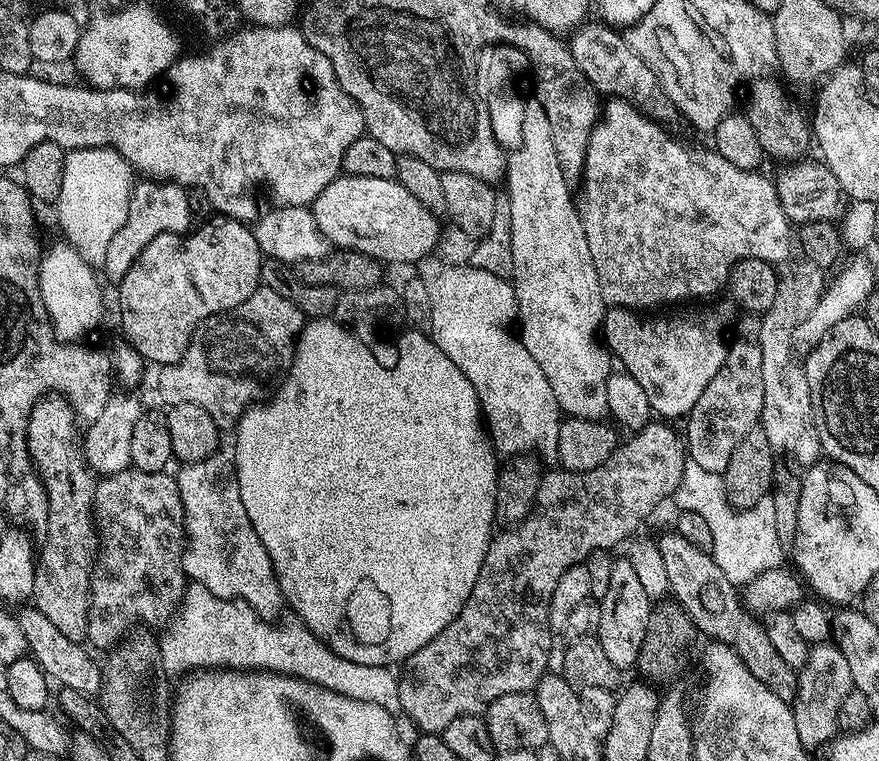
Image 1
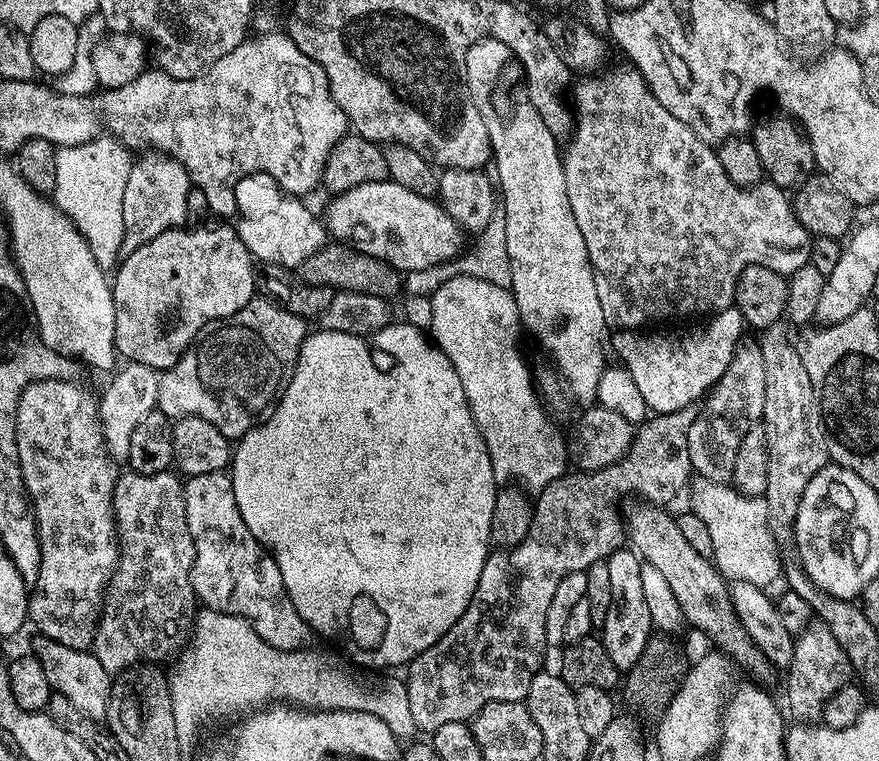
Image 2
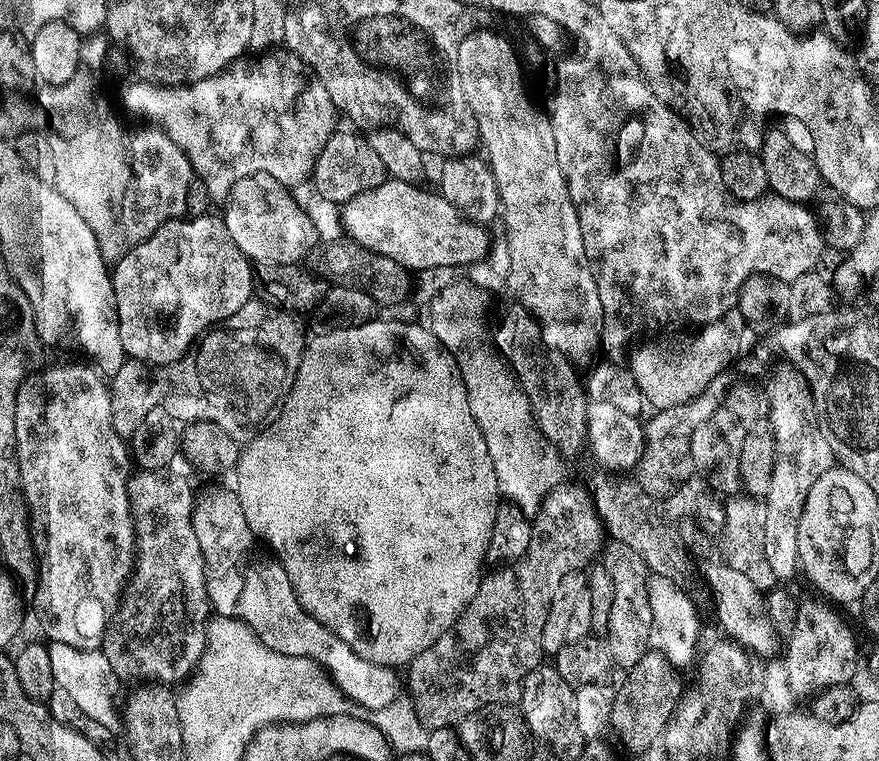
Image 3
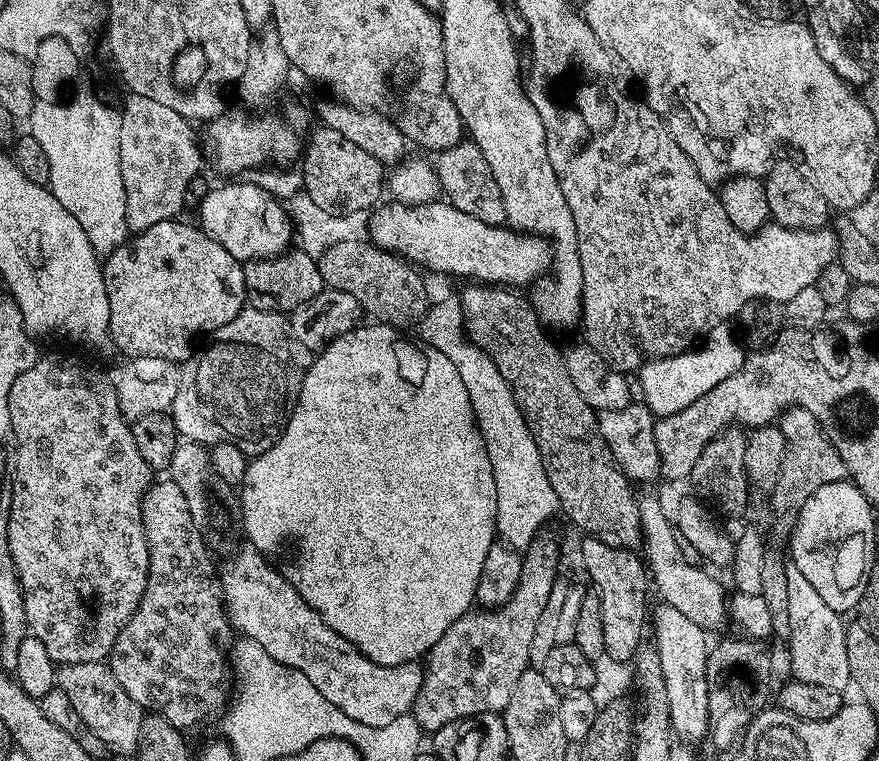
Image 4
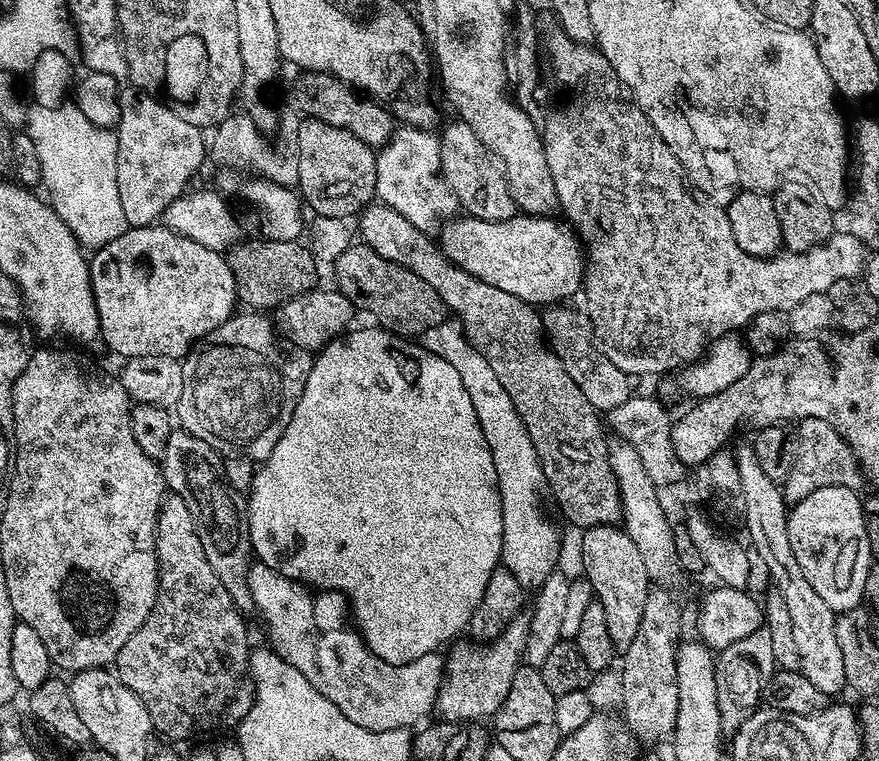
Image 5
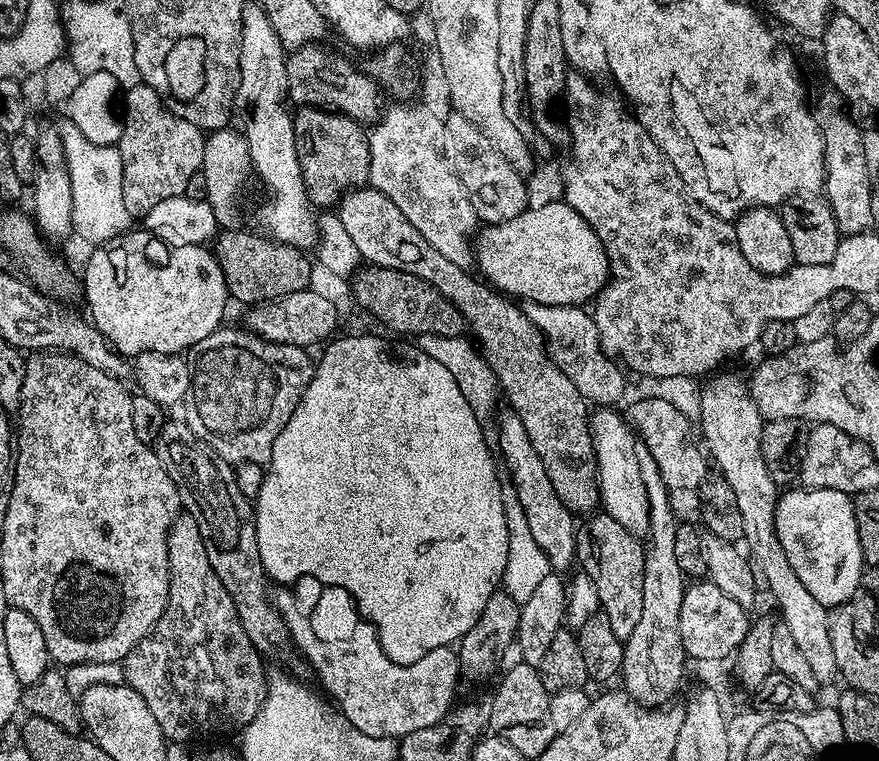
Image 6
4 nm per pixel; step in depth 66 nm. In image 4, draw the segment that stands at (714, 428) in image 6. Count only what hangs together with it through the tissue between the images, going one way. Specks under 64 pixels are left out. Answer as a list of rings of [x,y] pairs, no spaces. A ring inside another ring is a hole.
[[[795,566],[786,567],[786,606],[790,610],[788,660],[792,663],[791,675],[811,685],[828,686],[839,690],[852,684],[850,658],[846,656],[846,624],[841,613],[830,610],[826,601],[810,586],[810,581]]]

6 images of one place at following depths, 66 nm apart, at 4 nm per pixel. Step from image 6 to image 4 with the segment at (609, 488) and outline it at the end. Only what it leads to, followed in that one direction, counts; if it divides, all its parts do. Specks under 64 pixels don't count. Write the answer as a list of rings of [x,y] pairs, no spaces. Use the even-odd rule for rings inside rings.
[[[641,495],[640,501],[640,525],[644,530],[642,541],[643,555],[646,557],[646,567],[650,573],[651,583],[660,591],[660,600],[663,603],[674,606],[676,610],[682,610],[690,622],[694,622],[703,628],[705,633],[712,634],[727,623],[729,603],[724,600],[724,588],[707,572],[707,567],[692,568],[682,558],[682,550],[678,550],[676,541],[677,533],[672,522],[666,520],[662,514],[662,507],[655,495]]]

